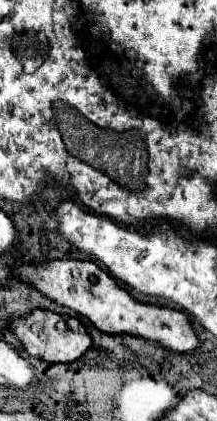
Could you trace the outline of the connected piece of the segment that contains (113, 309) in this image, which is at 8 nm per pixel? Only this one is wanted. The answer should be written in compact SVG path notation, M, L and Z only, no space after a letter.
M62 259L62 261L42 263L42 265L22 265L18 269L18 275L22 279L28 279L28 283L36 285L38 291L42 291L58 305L64 305L88 317L92 325L96 325L104 333L142 337L146 341L162 345L172 353L190 353L200 343L194 333L192 321L188 319L186 313L170 307L158 307L158 305L136 301L124 287L118 285L118 281L108 271L100 269L92 261Z

